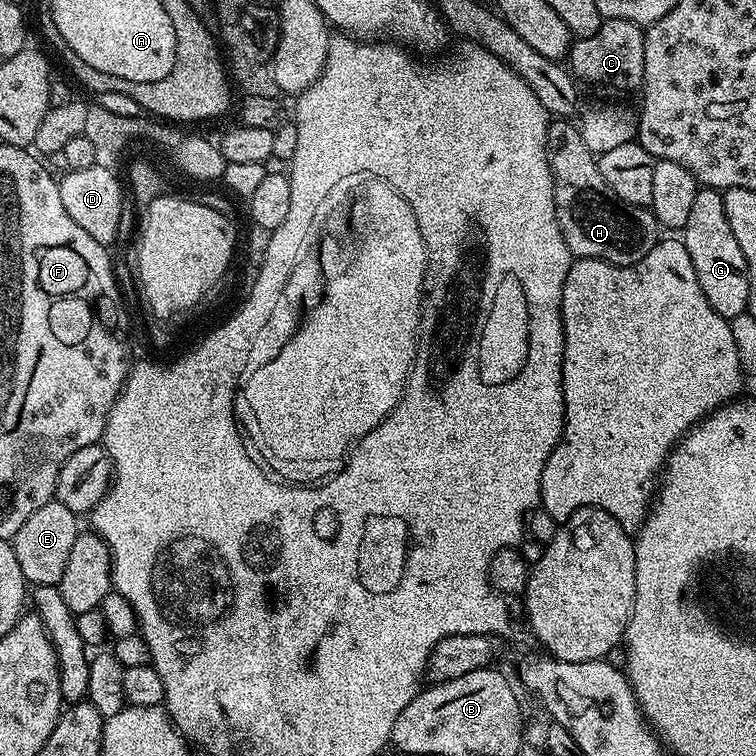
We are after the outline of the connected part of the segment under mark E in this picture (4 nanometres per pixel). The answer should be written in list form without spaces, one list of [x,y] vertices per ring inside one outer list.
[[[53,498],[46,502],[46,506],[38,506],[38,510],[34,510],[34,514],[30,514],[30,518],[26,518],[26,522],[22,522],[15,536],[11,537],[10,543],[18,558],[18,566],[29,585],[59,585],[66,570],[66,562],[70,562],[70,550],[74,550],[74,542],[78,535],[76,520],[77,513]]]

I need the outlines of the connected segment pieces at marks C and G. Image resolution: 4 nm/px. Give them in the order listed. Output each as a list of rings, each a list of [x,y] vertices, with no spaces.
[[[612,16],[605,19],[598,26],[598,30],[594,30],[594,34],[573,39],[566,57],[571,75],[577,81],[585,80],[592,88],[601,88],[608,98],[628,98],[624,96],[630,95],[631,92],[639,93],[644,86],[644,59],[646,58],[644,33],[645,29],[641,25],[630,22],[625,17]]]
[[[705,187],[697,191],[690,218],[686,218],[686,226],[682,230],[682,239],[686,254],[690,254],[690,262],[694,262],[698,286],[702,286],[706,302],[710,302],[717,314],[729,322],[738,314],[747,312],[750,294],[748,263],[746,258],[742,258],[742,246],[738,246],[734,230],[730,230],[730,222],[726,219],[723,191]]]

